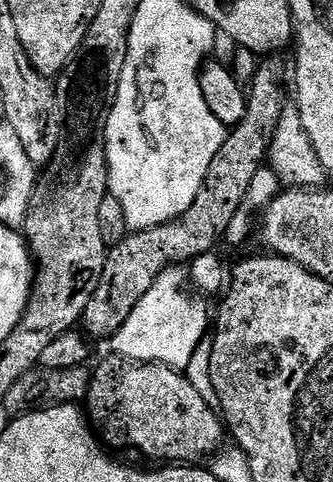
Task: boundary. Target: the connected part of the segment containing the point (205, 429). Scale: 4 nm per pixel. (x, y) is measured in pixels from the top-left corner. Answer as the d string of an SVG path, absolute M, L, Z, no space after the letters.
M117 355L110 359L94 369L87 391L85 412L96 425L108 428L137 451L156 456L159 462L195 466L220 451L223 436L225 440L224 421L180 369L140 364Z

